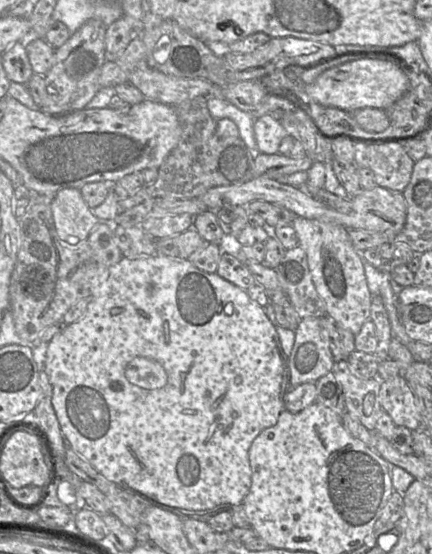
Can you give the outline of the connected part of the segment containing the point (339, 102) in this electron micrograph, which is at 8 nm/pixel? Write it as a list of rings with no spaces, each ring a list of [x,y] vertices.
[[[361,58],[333,67],[317,76],[298,77],[304,85],[304,93],[311,101],[329,108],[344,111],[354,111],[363,108],[376,108],[386,110],[400,99],[409,89],[409,75],[405,74],[398,66],[390,61]]]

